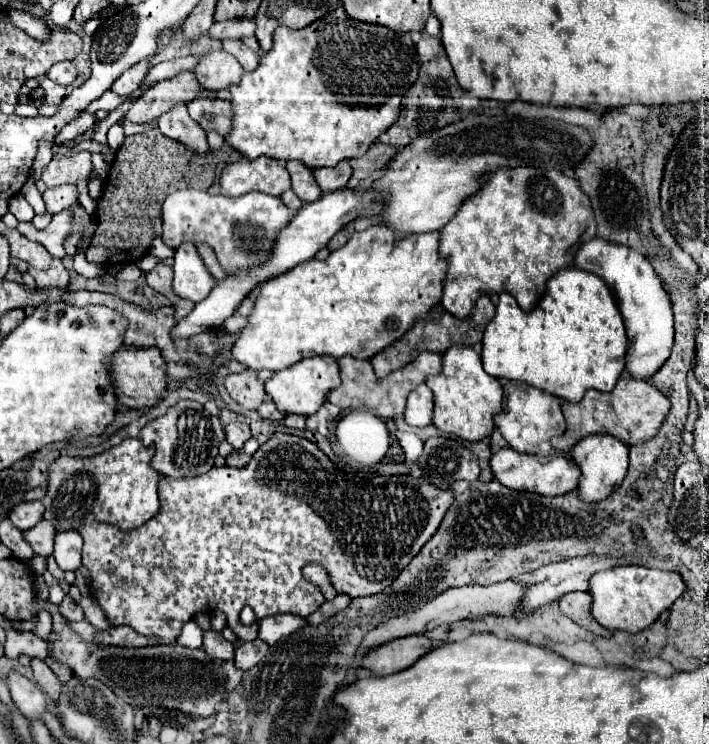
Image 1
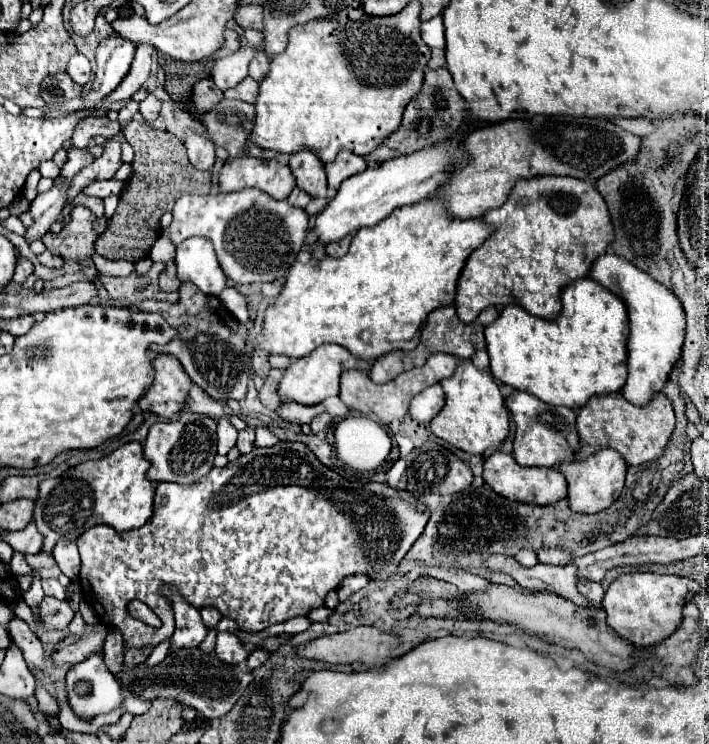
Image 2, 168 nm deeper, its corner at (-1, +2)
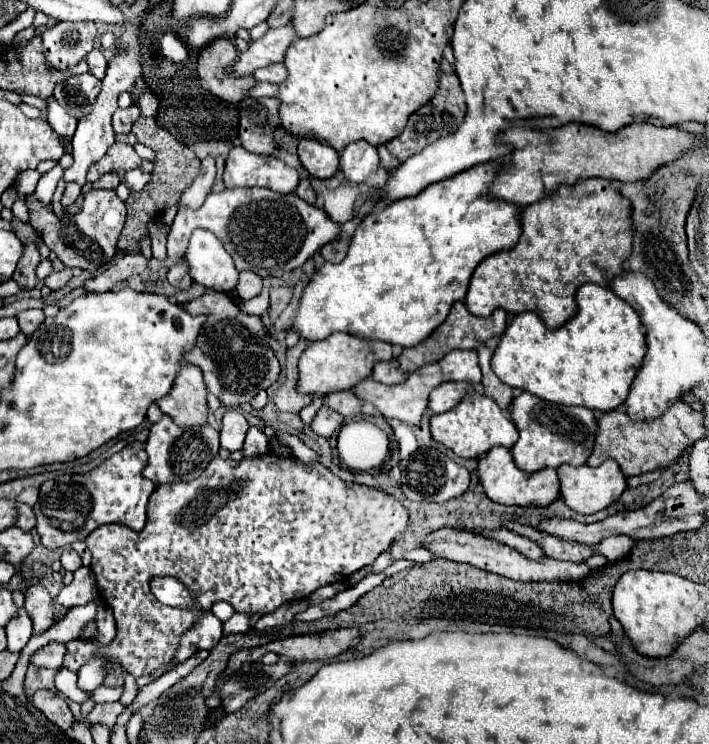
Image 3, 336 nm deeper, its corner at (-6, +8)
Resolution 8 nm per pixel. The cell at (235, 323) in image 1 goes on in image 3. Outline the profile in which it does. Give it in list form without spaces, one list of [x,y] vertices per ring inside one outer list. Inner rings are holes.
[[[264,290],[260,296],[242,302],[240,308],[242,308],[244,312],[248,312],[248,314],[258,314],[258,316],[262,316],[262,314],[268,310],[268,304],[270,304],[270,300],[268,300],[268,290]]]

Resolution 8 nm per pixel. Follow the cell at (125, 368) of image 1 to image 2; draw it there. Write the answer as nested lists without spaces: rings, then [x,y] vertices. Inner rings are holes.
[[[157,354],[153,360],[155,378],[143,398],[139,398],[137,406],[147,412],[155,412],[161,418],[171,418],[181,410],[191,378],[185,374],[183,366],[171,354]]]

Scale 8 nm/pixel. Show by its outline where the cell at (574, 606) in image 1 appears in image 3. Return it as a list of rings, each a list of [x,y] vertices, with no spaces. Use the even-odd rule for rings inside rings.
[[[440,528],[438,532],[432,532],[422,540],[422,548],[428,548],[436,558],[460,562],[460,564],[472,564],[474,568],[482,568],[492,574],[506,576],[510,580],[520,580],[520,582],[540,582],[540,580],[566,580],[566,582],[578,582],[590,572],[586,562],[562,562],[554,558],[544,558],[540,562],[532,562],[518,554],[516,550],[498,544],[496,540],[486,540],[484,536],[474,536],[474,532],[462,532],[456,528]]]

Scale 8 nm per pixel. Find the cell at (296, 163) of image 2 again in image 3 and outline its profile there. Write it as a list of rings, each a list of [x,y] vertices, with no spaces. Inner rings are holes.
[[[302,138],[298,144],[298,156],[302,166],[314,176],[314,178],[330,178],[338,172],[340,154],[330,148],[328,144],[322,144],[314,138]]]

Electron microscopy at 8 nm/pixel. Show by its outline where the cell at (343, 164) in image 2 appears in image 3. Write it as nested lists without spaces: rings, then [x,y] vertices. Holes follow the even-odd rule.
[[[366,140],[348,144],[346,150],[340,156],[340,170],[344,172],[348,182],[360,184],[366,180],[370,172],[376,172],[380,168],[378,162],[378,150],[376,146],[368,144]]]

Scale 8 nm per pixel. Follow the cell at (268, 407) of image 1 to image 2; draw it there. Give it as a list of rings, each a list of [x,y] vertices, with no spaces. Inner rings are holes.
[[[283,402],[281,408],[277,410],[277,416],[285,422],[291,424],[309,424],[317,414],[323,412],[323,406],[303,406],[303,404],[295,404],[295,402]]]

